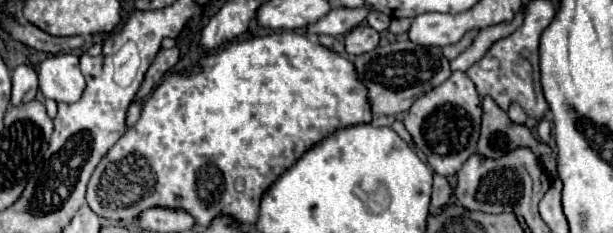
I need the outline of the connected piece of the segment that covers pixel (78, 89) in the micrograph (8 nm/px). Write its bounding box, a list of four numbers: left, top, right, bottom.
[38,53,86,103]

